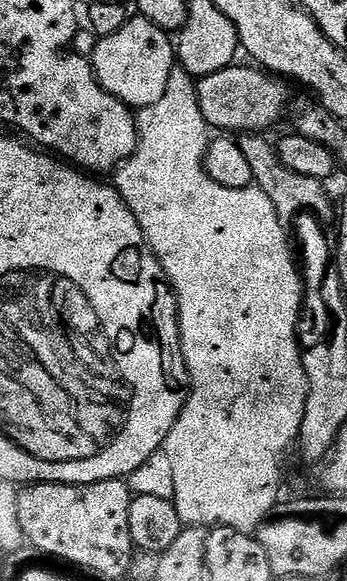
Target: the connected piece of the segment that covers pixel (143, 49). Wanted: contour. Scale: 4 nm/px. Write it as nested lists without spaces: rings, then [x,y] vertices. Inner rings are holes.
[[[143,17],[129,18],[128,23],[118,29],[118,33],[99,40],[90,62],[102,89],[133,109],[162,101],[170,85],[170,73],[178,67],[173,36]]]

